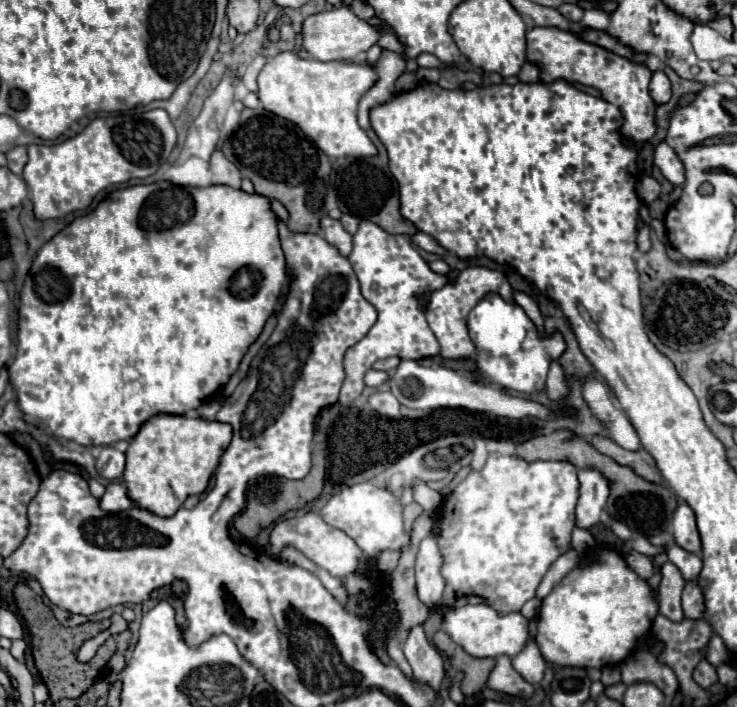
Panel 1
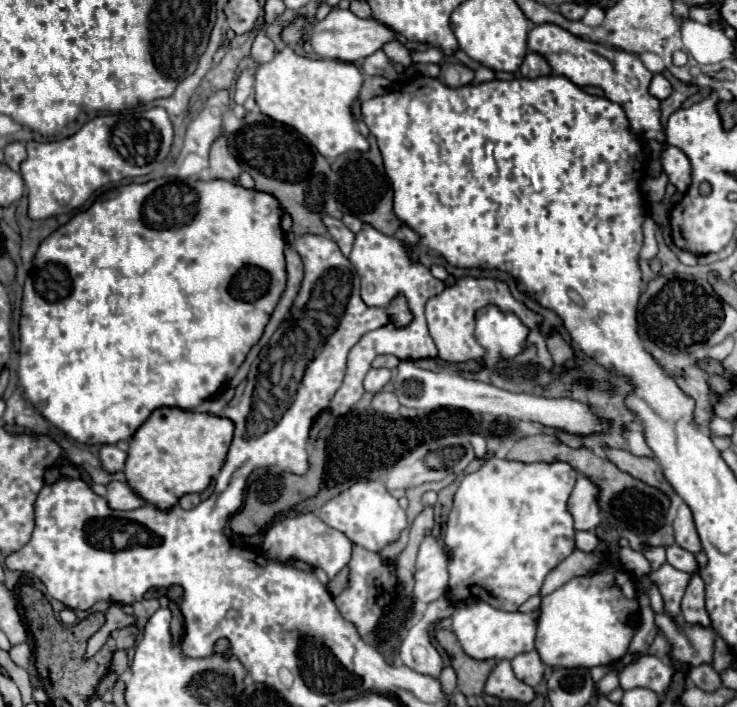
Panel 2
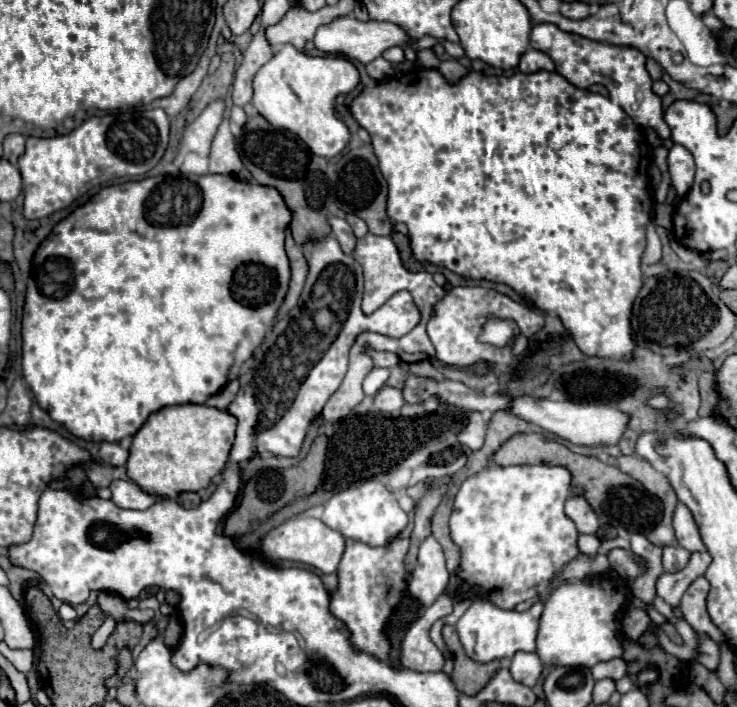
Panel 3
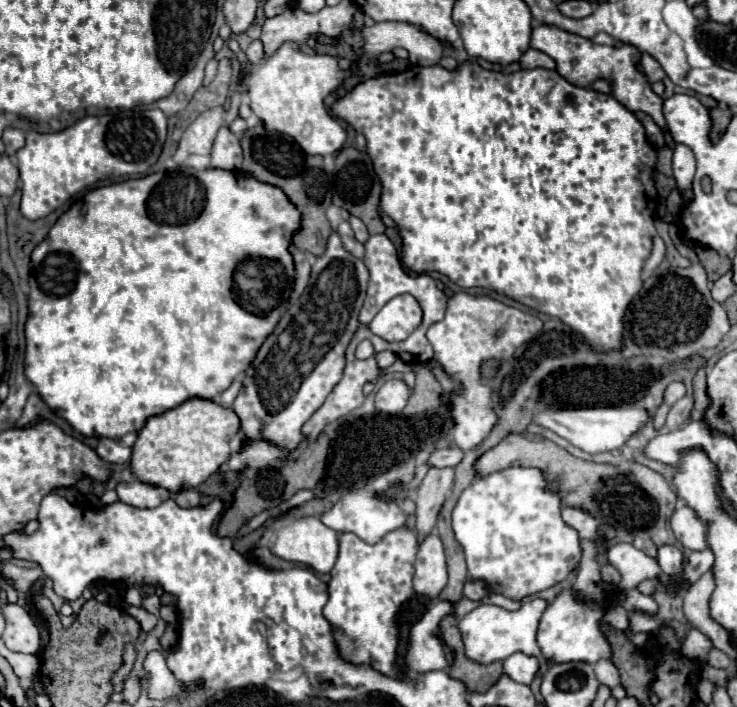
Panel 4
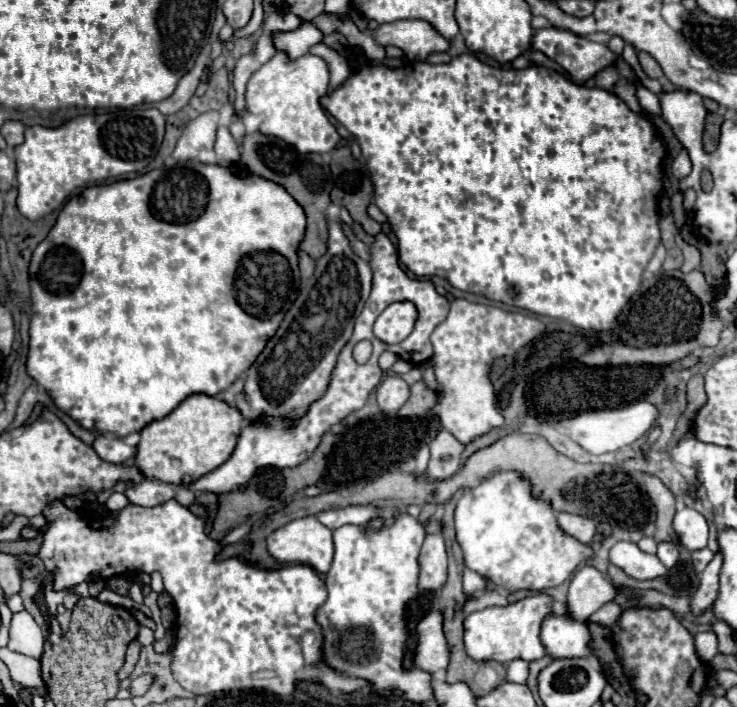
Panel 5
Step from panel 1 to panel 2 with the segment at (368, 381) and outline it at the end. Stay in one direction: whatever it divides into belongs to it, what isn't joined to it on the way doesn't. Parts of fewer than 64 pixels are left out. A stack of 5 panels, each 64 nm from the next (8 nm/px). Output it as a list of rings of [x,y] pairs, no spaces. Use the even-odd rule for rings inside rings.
[[[371,369],[367,374],[367,391],[375,393],[380,391],[390,377],[390,372],[387,369]]]

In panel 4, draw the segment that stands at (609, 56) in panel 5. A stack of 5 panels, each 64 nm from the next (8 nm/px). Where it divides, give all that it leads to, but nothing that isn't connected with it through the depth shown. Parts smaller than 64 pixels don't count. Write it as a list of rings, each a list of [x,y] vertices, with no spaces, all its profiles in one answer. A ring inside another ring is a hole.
[[[542,24],[542,26],[534,28],[530,46],[540,50],[540,52],[546,52],[556,62],[558,74],[564,76],[570,84],[590,86],[596,78],[610,80],[612,82],[612,94],[614,94],[616,100],[620,100],[632,112],[642,110],[642,112],[650,114],[654,118],[654,122],[662,130],[666,130],[666,122],[664,122],[664,116],[662,116],[662,98],[656,96],[650,90],[650,84],[648,84],[646,76],[636,70],[636,62],[640,62],[640,52],[636,48],[626,46],[626,44],[622,48],[600,46],[600,44],[594,44],[592,40],[588,40],[588,38],[564,32],[556,26],[548,26],[548,24]]]

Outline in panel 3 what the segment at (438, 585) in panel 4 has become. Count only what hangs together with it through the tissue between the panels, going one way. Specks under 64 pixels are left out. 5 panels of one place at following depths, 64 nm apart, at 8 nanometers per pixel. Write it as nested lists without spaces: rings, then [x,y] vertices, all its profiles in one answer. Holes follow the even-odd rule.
[[[428,536],[418,550],[418,560],[412,572],[408,592],[414,598],[418,598],[424,606],[430,606],[444,592],[446,584],[448,584],[448,570],[442,546],[434,536]]]

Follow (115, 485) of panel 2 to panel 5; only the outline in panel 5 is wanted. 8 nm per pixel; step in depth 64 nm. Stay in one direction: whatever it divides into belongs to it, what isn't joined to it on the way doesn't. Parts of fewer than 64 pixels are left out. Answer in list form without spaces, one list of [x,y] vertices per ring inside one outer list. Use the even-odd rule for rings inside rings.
[[[144,478],[140,484],[126,490],[126,496],[136,506],[160,506],[174,498],[174,486],[158,478]]]

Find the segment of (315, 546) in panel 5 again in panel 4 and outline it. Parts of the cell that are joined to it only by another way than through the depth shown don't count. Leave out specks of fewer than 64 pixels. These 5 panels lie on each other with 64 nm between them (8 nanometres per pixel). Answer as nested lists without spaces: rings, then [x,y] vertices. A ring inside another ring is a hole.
[[[306,516],[294,522],[286,522],[284,526],[276,528],[268,540],[268,548],[274,556],[284,558],[288,562],[298,562],[314,568],[316,572],[330,572],[336,562],[338,552],[338,534],[324,526],[316,516]]]

